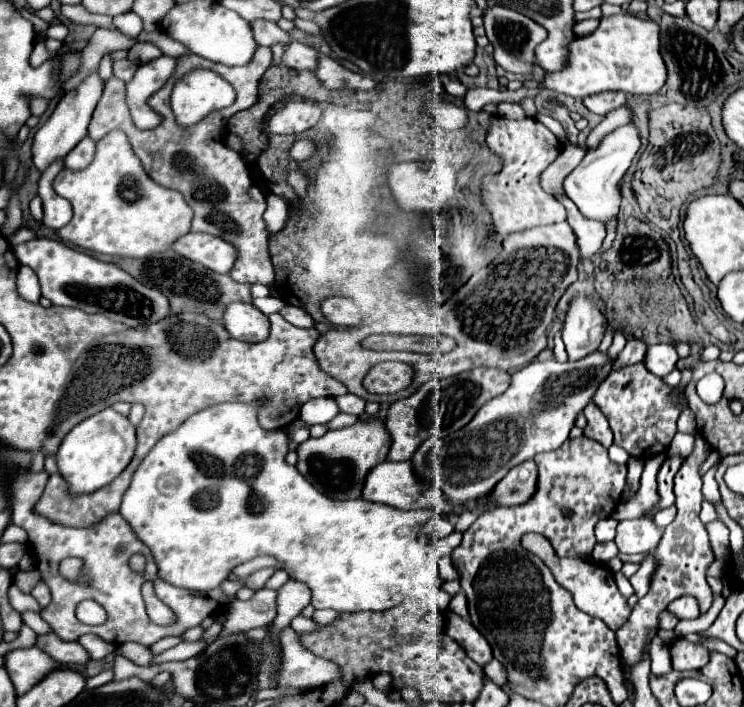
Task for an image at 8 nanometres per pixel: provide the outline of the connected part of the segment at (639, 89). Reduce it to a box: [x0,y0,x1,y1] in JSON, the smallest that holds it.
[542,14,666,98]

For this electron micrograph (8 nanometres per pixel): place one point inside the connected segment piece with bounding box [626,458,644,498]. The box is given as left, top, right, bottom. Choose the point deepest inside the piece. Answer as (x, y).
(635, 467)

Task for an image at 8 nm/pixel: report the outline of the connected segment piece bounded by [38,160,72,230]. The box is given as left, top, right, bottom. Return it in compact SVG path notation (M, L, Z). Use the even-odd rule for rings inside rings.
M56 160L40 178L40 188L38 188L38 194L42 198L42 204L44 204L44 224L48 228L62 228L70 216L72 216L72 208L70 208L70 202L68 200L62 200L62 196L58 196L54 190L52 190L52 180L56 178L56 174L62 170L62 160Z

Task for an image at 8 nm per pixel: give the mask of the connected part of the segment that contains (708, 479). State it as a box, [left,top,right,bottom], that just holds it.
[702,466,720,504]

